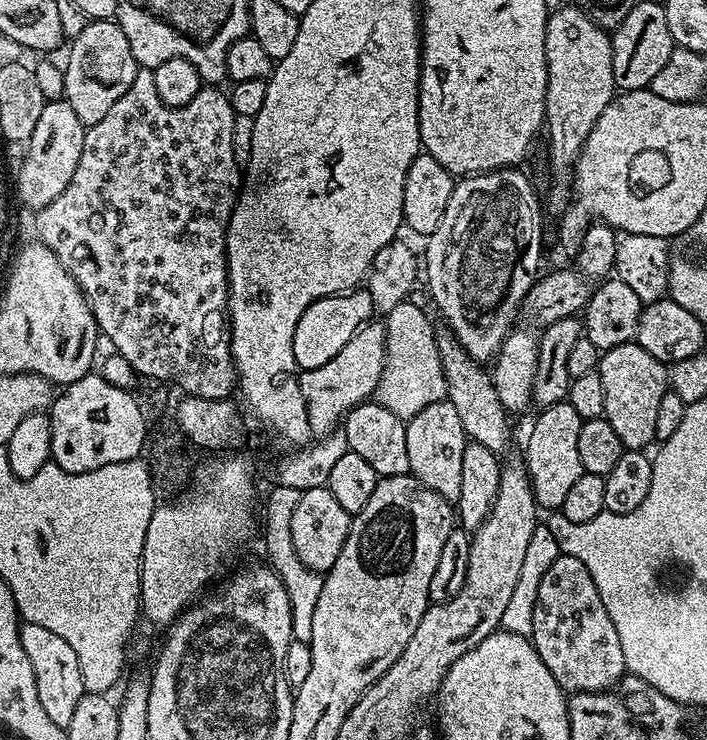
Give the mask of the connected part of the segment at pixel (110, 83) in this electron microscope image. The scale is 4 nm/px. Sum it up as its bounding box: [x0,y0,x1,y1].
[62,19,138,126]

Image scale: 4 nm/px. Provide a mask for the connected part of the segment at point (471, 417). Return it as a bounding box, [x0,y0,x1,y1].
[435,326,510,454]

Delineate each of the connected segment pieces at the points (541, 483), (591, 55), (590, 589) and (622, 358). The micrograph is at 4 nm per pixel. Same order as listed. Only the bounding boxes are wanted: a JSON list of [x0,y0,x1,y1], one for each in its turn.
[[523,404,584,510],[544,6,617,213],[530,554,626,693],[598,342,669,449]]

